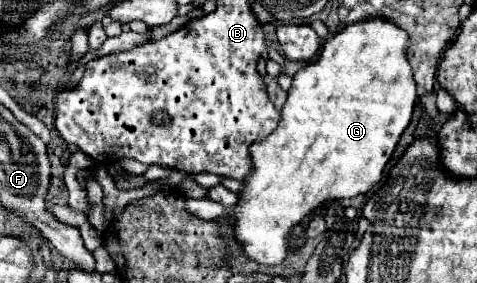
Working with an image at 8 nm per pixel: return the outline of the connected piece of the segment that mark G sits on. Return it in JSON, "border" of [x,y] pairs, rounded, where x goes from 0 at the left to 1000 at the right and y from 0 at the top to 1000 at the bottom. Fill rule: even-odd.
{"border":[[[769,64],[723,92],[681,141],[665,219],[623,247],[581,459],[526,516],[535,601],[514,629],[514,671],[501,686],[501,721],[488,735],[493,834],[526,919],[560,940],[589,933],[602,898],[606,820],[639,756],[686,707],[765,686],[799,636],[803,594],[853,452],[874,353],[866,247],[853,219],[853,163],[857,120],[845,99],[799,64]]]}

